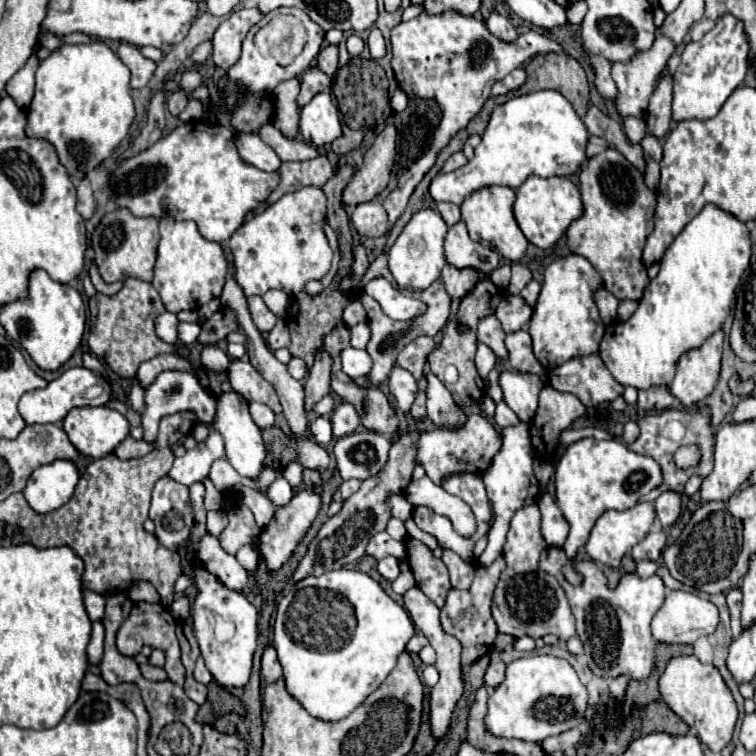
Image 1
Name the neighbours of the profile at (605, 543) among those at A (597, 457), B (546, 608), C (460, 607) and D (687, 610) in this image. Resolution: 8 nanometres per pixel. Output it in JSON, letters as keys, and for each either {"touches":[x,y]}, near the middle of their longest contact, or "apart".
{"A":{"touches":[604,513]},"B":"apart","C":"apart","D":"apart"}

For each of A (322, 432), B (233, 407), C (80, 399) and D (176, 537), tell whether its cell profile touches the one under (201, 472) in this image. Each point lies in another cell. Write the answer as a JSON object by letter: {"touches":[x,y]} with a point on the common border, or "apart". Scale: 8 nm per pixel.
{"A":"apart","B":{"touches":[223,440]},"C":"apart","D":{"touches":[177,481]}}

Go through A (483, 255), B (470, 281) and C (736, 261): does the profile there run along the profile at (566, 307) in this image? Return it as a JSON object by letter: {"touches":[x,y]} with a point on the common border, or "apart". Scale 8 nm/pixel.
{"A":"apart","B":"apart","C":{"touches":[601,339]}}

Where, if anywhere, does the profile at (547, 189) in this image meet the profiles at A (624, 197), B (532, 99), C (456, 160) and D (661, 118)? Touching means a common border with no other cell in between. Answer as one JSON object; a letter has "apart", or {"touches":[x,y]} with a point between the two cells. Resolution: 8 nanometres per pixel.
{"A":{"touches":[581,214]},"B":{"touches":[540,177]},"C":"apart","D":"apart"}

